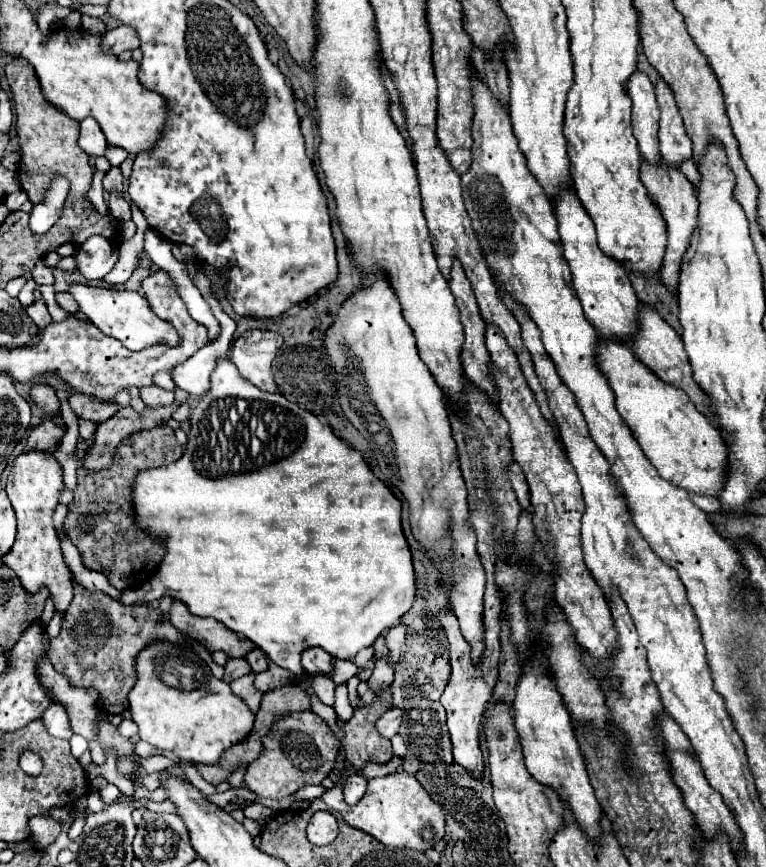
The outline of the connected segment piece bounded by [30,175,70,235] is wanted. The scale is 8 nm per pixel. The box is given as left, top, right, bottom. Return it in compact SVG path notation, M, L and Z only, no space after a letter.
M64 175L52 177L50 187L44 193L44 199L36 203L30 213L30 229L36 235L44 235L60 219L68 191L70 191L70 181Z

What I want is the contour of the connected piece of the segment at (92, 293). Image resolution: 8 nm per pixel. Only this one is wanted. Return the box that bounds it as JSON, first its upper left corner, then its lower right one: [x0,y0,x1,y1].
[70,285,180,351]

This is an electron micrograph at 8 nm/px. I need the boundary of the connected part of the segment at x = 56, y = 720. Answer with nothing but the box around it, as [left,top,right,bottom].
[42,705,72,739]

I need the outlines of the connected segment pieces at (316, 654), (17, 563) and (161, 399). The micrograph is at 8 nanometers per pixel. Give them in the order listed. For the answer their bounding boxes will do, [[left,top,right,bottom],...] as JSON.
[[302,649,334,677],[2,451,74,613],[140,385,174,407]]

